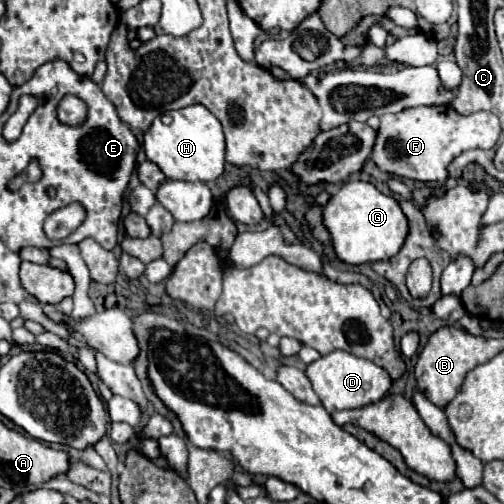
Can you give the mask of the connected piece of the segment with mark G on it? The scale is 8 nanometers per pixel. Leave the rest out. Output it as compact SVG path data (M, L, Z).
M361 180L343 184L343 188L329 198L323 208L323 224L329 230L337 258L351 266L389 260L399 252L407 236L407 218L403 216L399 202Z

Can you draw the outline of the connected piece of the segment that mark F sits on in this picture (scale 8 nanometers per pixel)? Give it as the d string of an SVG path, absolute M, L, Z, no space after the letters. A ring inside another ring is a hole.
M419 106L419 108L407 108L397 114L387 114L381 118L381 128L377 132L371 160L377 164L379 170L389 172L399 178L411 178L419 182L445 182L449 178L447 166L453 158L459 154L471 150L471 148L495 148L501 134L499 118L491 112L475 112L469 116L457 114L451 106Z

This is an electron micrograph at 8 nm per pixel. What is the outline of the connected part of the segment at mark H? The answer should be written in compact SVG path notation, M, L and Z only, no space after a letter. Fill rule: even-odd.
M201 104L164 112L156 117L143 136L143 150L147 160L157 164L169 180L209 182L217 180L223 174L223 164L225 164L223 128L219 120L215 120L215 116ZM162 115L169 116L171 124L163 124Z

